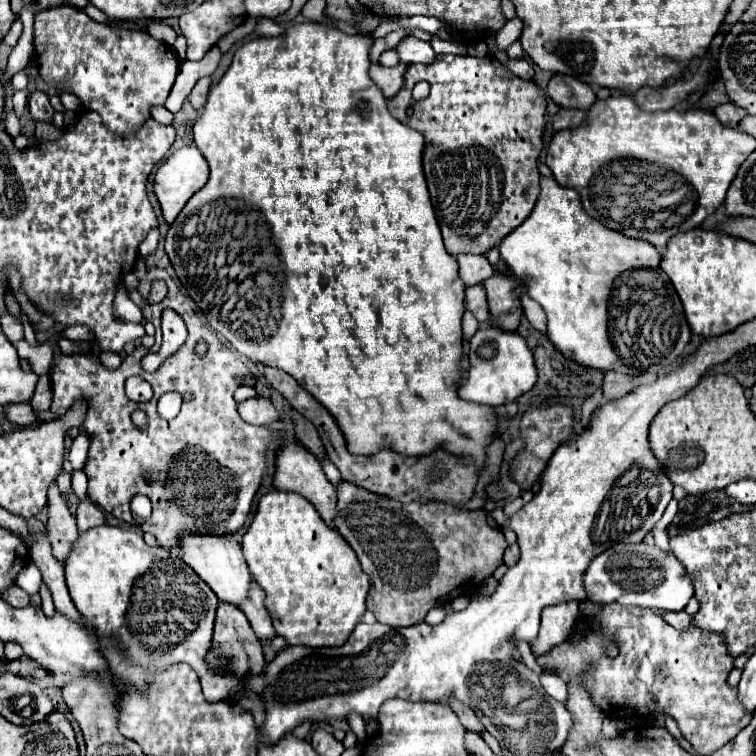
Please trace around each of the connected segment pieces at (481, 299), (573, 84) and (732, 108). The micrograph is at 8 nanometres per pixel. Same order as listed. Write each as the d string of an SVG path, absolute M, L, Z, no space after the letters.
M474 285L474 287L466 289L466 305L480 323L490 323L492 317L490 317L490 309L488 309L486 291L482 285Z
M554 75L548 83L548 95L556 105L566 109L590 109L596 101L594 89L570 75Z
M724 103L724 105L714 109L714 115L720 119L722 125L726 125L726 127L738 127L742 117L748 115L748 113L744 109L740 109L738 105L734 105L734 103Z

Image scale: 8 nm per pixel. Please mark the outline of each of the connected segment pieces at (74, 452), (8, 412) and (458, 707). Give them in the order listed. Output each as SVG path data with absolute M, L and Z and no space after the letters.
M80 431L80 435L74 439L74 443L70 447L70 455L68 455L68 461L72 463L74 469L84 469L84 463L88 457L88 445L90 445L88 433Z
M22 403L22 405L8 405L4 407L4 415L10 423L16 423L20 427L30 427L38 421L38 417L34 415L32 407L28 407L28 403Z
M450 697L450 699L448 699L448 705L452 707L452 711L458 715L460 723L462 723L468 731L474 731L474 733L482 733L482 731L484 731L480 719L478 719L478 717L474 715L474 711L472 711L470 707L466 707L462 701Z

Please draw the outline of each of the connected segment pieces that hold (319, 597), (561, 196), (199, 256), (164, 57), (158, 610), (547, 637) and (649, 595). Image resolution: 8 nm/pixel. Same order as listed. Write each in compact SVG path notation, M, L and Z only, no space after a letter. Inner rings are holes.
M270 491L260 497L256 515L242 539L242 551L250 567L252 577L264 589L264 605L272 615L276 635L284 637L290 645L306 647L338 647L346 643L356 623L366 611L366 595L370 589L368 575L362 571L352 547L338 535L334 527L328 527L314 505L298 493Z
M542 177L542 191L536 201L536 207L532 215L516 227L506 239L500 243L500 257L508 263L512 273L520 277L526 285L528 295L540 303L548 317L548 337L554 343L554 347L568 359L574 359L586 367L600 369L600 371L624 371L620 357L614 351L614 345L610 341L608 333L608 304L610 293L615 279L624 275L626 271L640 268L658 268L661 255L654 245L642 239L630 239L618 231L612 231L604 227L598 219L592 219L582 203L580 195L574 189L560 187L554 179Z
M384 17L371 37L363 37L346 35L322 23L294 23L282 37L260 37L244 43L236 51L226 75L216 87L210 89L208 103L193 125L194 143L210 165L210 179L186 203L176 221L170 225L164 239L164 251L170 257L178 279L186 287L188 295L196 301L210 327L216 329L236 351L248 359L278 367L292 375L300 387L304 387L330 411L352 455L376 455L382 449L392 449L404 457L422 457L434 453L436 447L444 447L452 455L460 455L466 461L470 459L470 463L478 467L478 475L482 475L482 469L486 467L486 449L498 433L498 415L492 407L470 403L458 397L458 389L462 385L460 363L464 355L462 315L466 285L458 275L456 259L444 249L426 179L422 175L420 155L424 139L418 135L418 131L402 125L390 115L390 111L386 111L386 99L368 75L368 49L374 40L400 27L418 27L428 33L436 33L442 25L448 23L436 17ZM274 279L282 279L280 287L276 287ZM262 299L266 299L266 311L260 307Z
M60 5L42 11L36 17L34 49L36 49L36 61L40 65L38 69L42 79L52 87L58 85L68 87L68 91L80 97L84 107L96 111L102 117L108 131L118 135L136 131L146 119L150 119L150 107L164 105L180 67L172 49L166 43L150 37L146 31L96 23L82 9L76 9L72 5Z
M100 525L84 535L80 535L72 551L64 561L64 577L68 583L68 591L86 625L92 627L104 645L112 643L116 637L120 643L128 645L126 653L118 647L106 647L104 653L110 661L110 669L114 675L122 677L134 687L146 687L144 677L150 671L158 671L170 663L188 663L202 681L202 691L206 701L220 701L234 693L238 679L236 675L214 671L206 663L206 655L212 649L212 629L214 615L218 607L218 597L214 591L178 557L172 557L168 549L148 547L143 539L143 532L138 528L125 529L112 525Z
M576 601L544 607L542 609L542 621L540 621L540 633L530 643L534 657L546 655L550 649L564 643L572 631L572 623L578 615L580 615L580 611L578 611Z
M616 543L610 551L598 555L586 571L584 587L588 599L602 605L622 603L662 611L682 611L694 597L692 577L678 557L672 551L662 551L660 547L648 547L644 543L640 547L636 545L636 549L632 543Z

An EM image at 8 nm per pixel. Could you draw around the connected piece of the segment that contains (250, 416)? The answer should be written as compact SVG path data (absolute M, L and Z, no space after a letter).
M260 395L252 397L252 399L246 399L246 401L240 401L238 403L238 413L250 425L266 427L266 425L278 421L278 411L274 409L272 401L266 399L266 397L260 397Z

